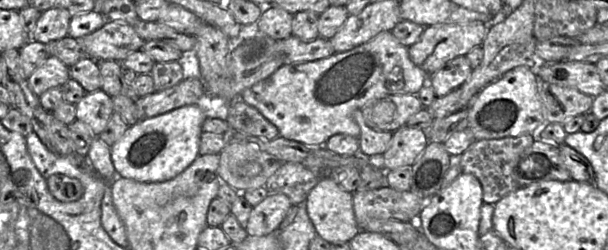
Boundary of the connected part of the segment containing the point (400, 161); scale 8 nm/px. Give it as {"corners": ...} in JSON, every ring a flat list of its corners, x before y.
{"corners":[[408,125,399,128,393,133,390,146,383,154,385,170,411,167,428,143,427,133,423,130]]}

